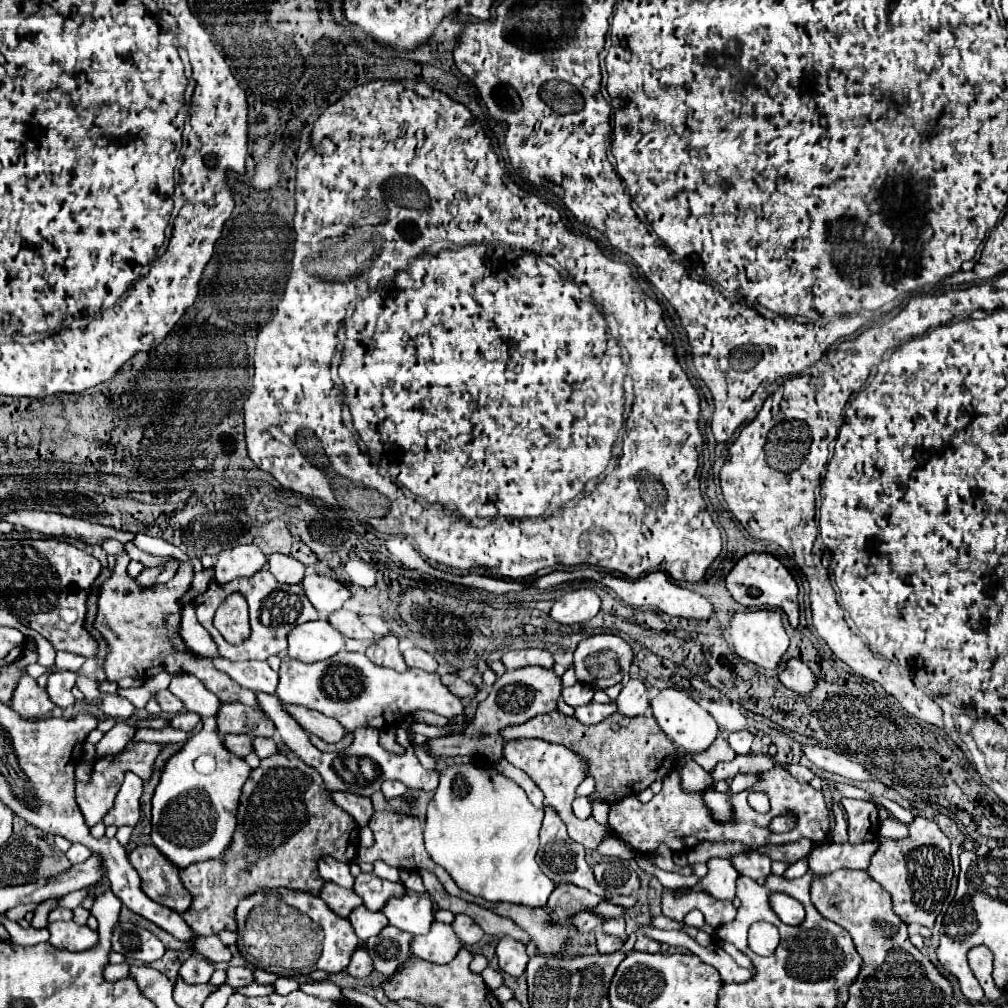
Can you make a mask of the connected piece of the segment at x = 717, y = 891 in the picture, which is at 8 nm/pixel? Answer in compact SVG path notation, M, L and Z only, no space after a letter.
M713 858L709 860L709 874L701 878L697 890L709 892L713 898L719 900L733 900L735 898L735 880L739 878L737 870L731 866L729 860Z

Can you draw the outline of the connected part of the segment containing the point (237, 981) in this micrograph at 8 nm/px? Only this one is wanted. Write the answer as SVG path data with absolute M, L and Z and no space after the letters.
M229 966L229 978L227 978L229 986L233 988L241 988L241 986L249 986L253 984L253 968L239 968L239 966Z

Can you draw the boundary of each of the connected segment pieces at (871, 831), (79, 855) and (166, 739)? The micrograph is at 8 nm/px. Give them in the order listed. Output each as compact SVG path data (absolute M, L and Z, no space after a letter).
M843 798L843 810L849 822L849 844L861 844L865 840L873 840L879 834L877 806L873 802Z
M71 844L71 848L65 854L73 864L79 864L79 862L85 862L91 856L91 850L85 848L83 844Z
M171 724L155 730L155 728L143 728L143 730L137 730L133 741L143 741L158 744L177 744L177 742L183 742L187 740L187 734L183 730L177 730L173 728Z

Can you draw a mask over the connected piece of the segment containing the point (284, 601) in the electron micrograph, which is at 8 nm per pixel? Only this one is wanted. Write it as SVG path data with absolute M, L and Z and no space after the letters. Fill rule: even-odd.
M263 568L261 572L257 572L251 578L237 578L229 584L209 584L207 592L203 596L197 596L195 600L195 610L197 610L197 618L203 624L203 627L213 636L215 644L219 646L219 654L227 660L267 660L273 654L281 654L287 650L287 636L289 632L303 622L311 622L317 620L317 610L313 608L313 604L307 600L301 584L281 584L273 578L273 574ZM233 592L239 592L241 596L245 596L247 604L249 604L249 624L251 624L251 636L243 642L243 644L229 644L222 635L213 626L213 616L215 610L221 606L221 602L225 602L227 596L231 596Z

